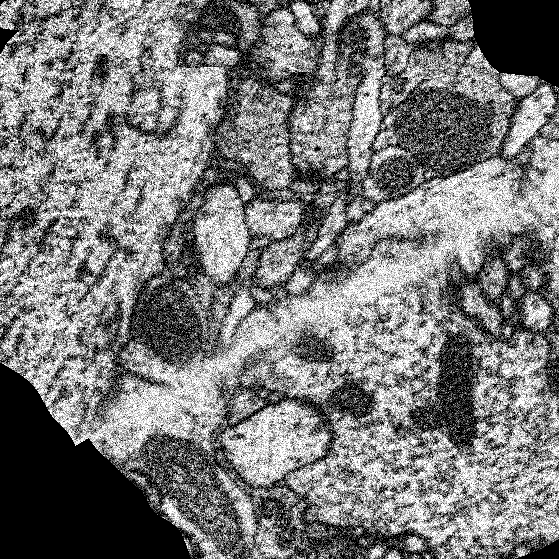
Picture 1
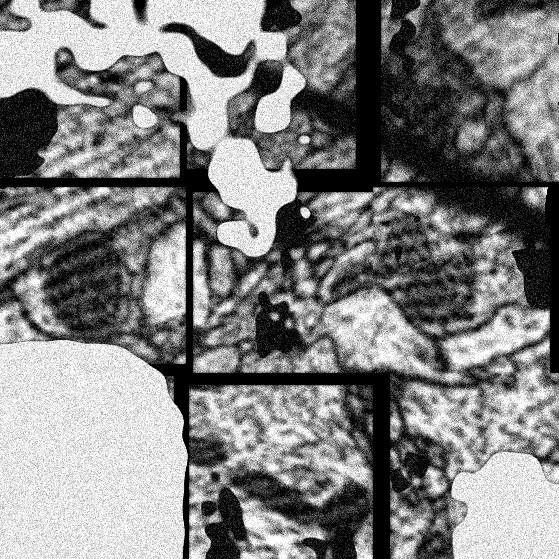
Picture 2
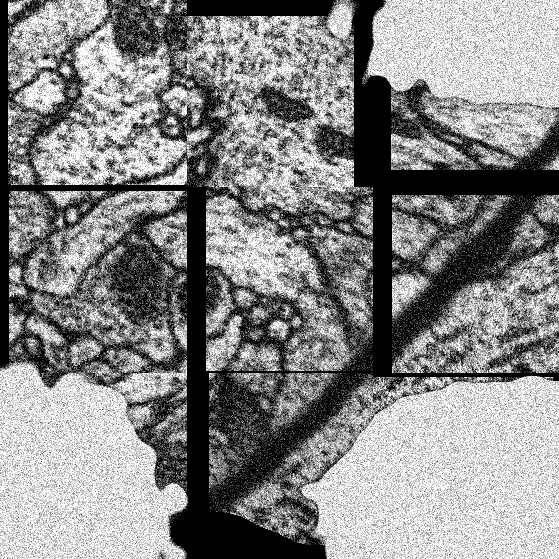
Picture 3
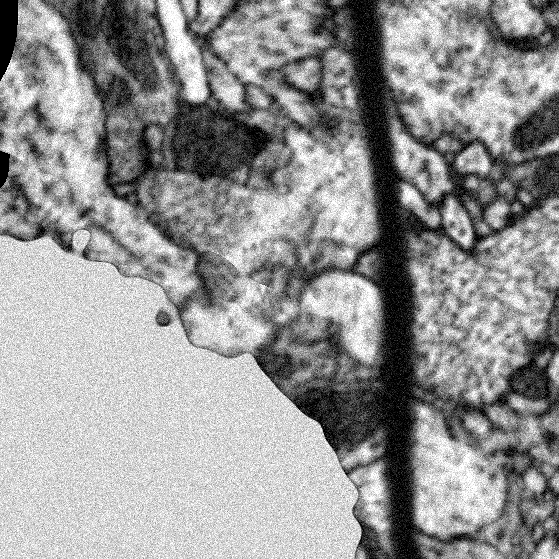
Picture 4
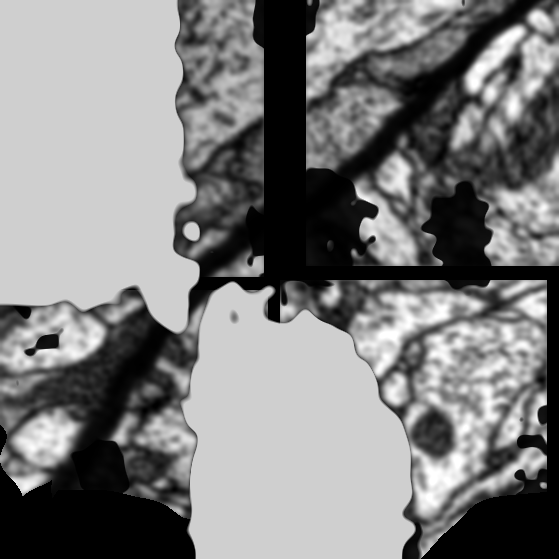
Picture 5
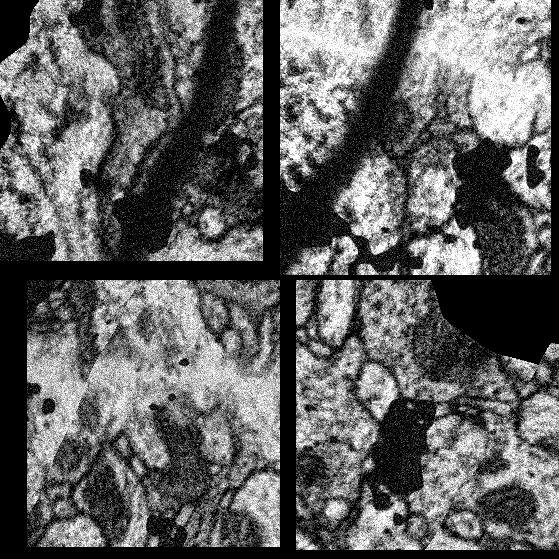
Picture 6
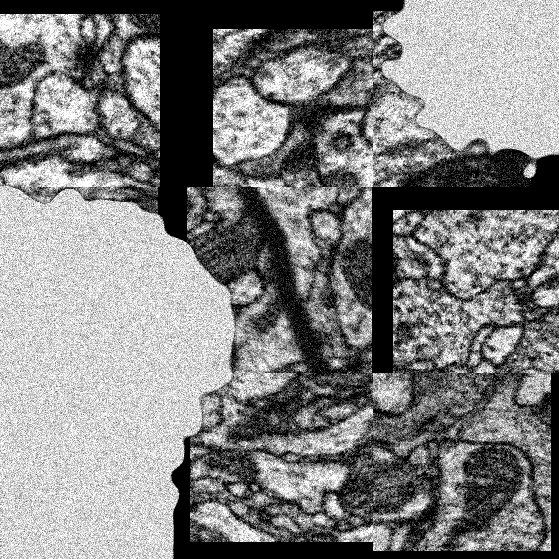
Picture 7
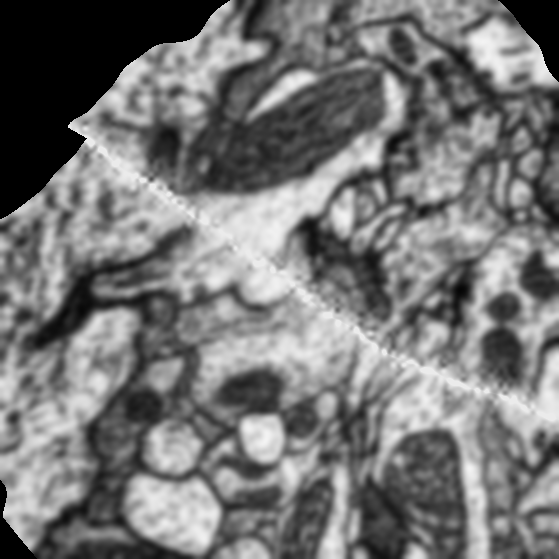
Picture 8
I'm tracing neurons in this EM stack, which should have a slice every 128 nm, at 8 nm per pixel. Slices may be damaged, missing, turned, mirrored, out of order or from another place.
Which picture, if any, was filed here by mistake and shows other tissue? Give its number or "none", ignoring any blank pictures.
none

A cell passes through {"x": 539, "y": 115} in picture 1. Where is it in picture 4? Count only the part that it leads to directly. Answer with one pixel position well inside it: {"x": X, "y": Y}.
{"x": 420, "y": 165}

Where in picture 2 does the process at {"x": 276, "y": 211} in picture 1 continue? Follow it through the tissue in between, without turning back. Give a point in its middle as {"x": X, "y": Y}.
{"x": 223, "y": 278}

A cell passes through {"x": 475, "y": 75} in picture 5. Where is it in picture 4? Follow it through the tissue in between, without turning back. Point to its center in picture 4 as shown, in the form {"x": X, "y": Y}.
{"x": 185, "y": 56}

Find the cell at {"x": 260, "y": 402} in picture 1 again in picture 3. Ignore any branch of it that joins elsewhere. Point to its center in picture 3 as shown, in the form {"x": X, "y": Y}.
{"x": 489, "y": 157}

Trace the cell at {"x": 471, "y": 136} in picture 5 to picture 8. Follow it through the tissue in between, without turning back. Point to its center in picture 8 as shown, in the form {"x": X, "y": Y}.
{"x": 367, "y": 209}

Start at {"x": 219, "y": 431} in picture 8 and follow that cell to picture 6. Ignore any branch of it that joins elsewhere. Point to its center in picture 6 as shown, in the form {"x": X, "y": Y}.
{"x": 506, "y": 233}

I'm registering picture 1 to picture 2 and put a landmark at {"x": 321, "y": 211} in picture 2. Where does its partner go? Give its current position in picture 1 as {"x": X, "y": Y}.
{"x": 316, "y": 150}

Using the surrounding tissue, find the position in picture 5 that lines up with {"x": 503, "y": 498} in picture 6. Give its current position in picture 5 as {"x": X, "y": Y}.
{"x": 431, "y": 405}

